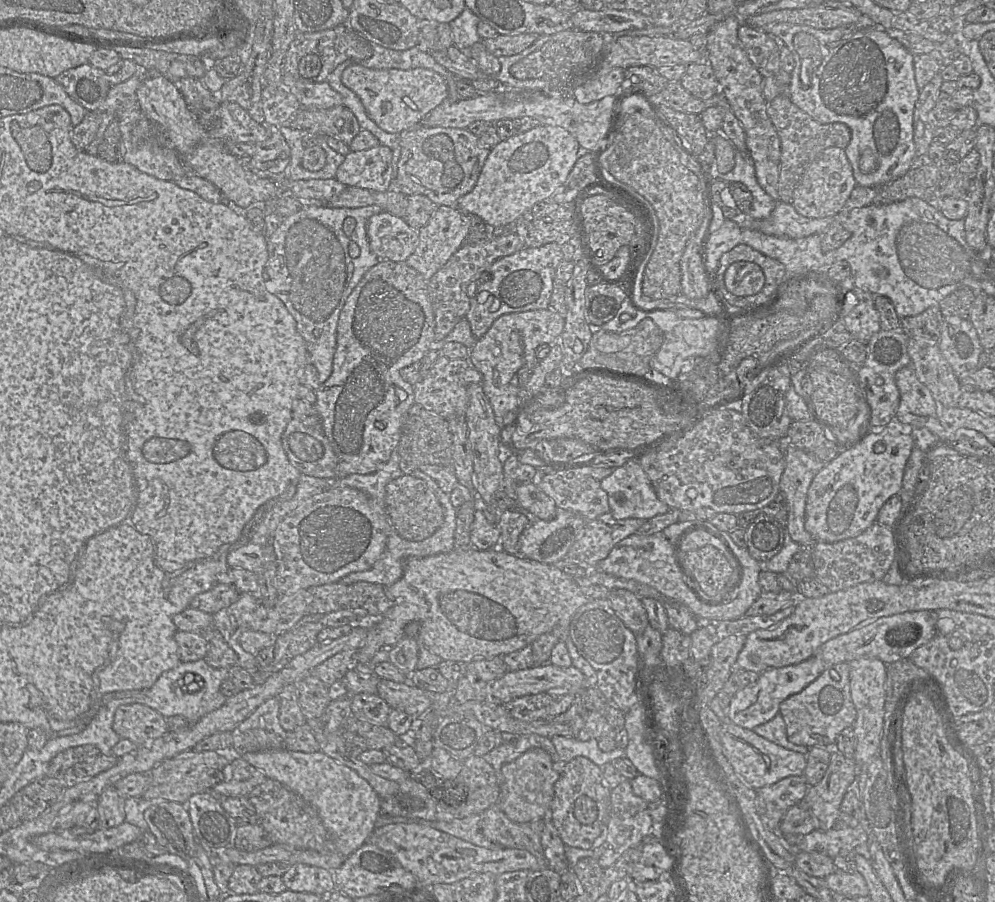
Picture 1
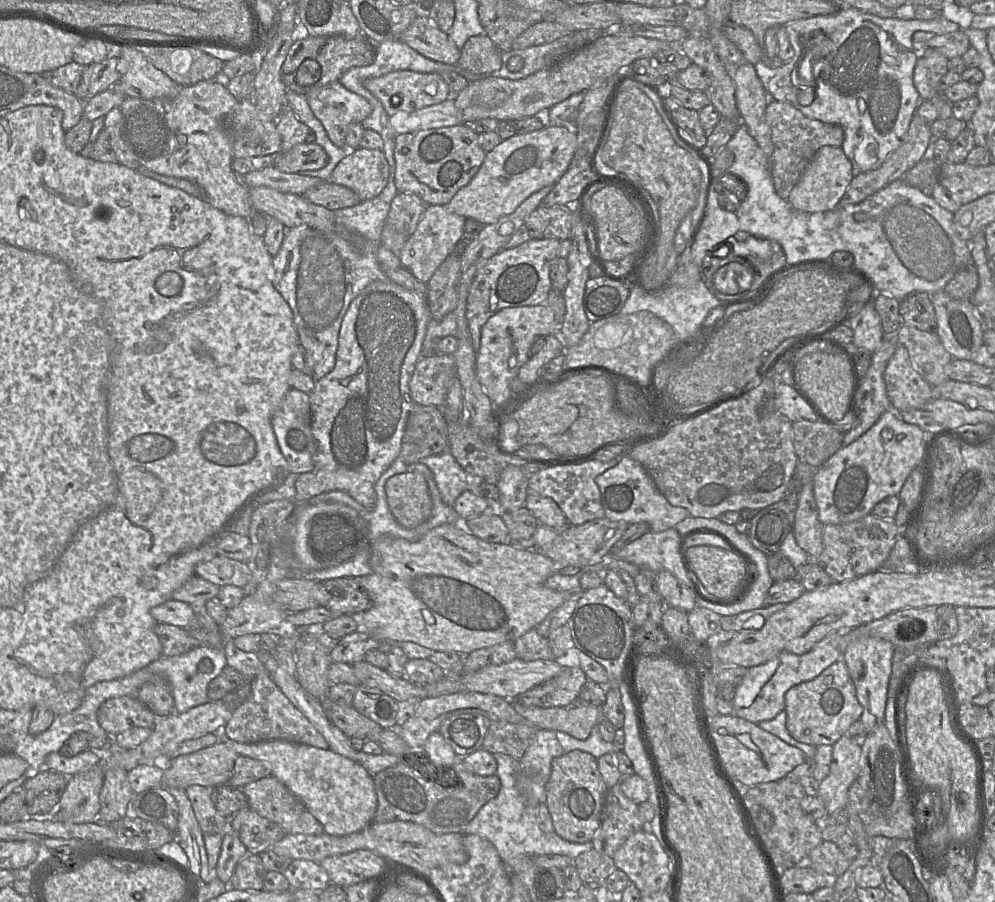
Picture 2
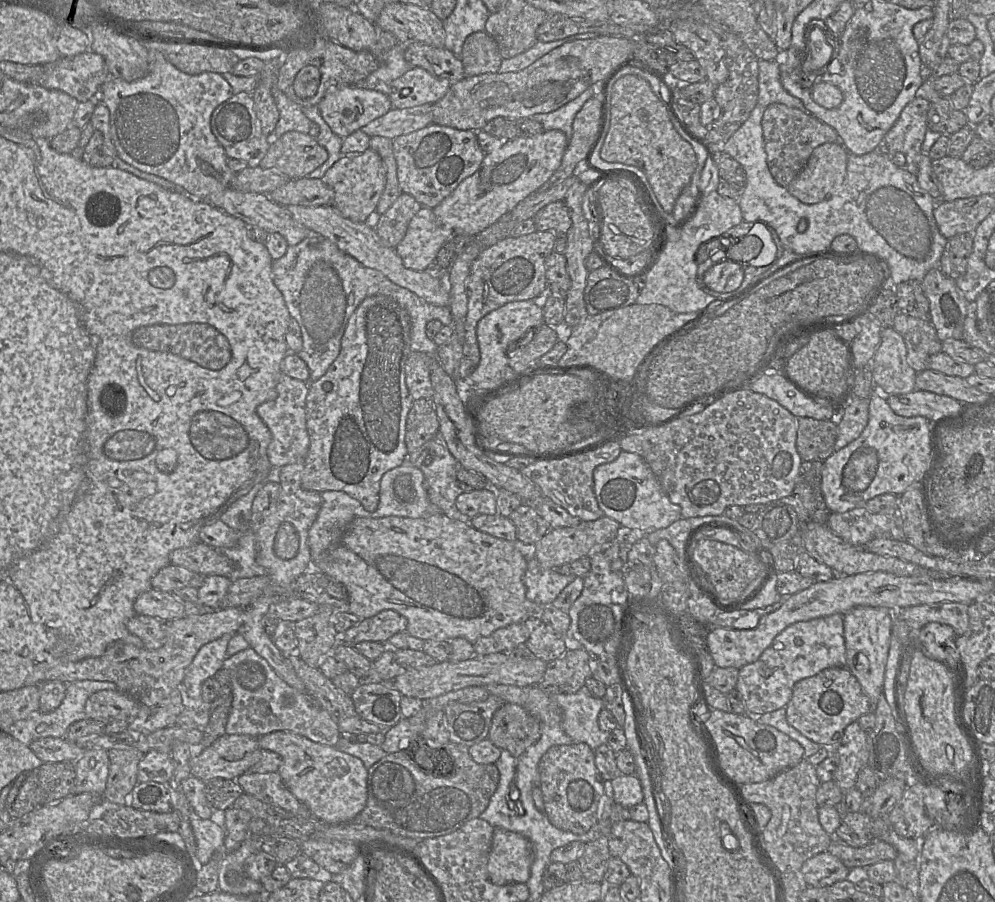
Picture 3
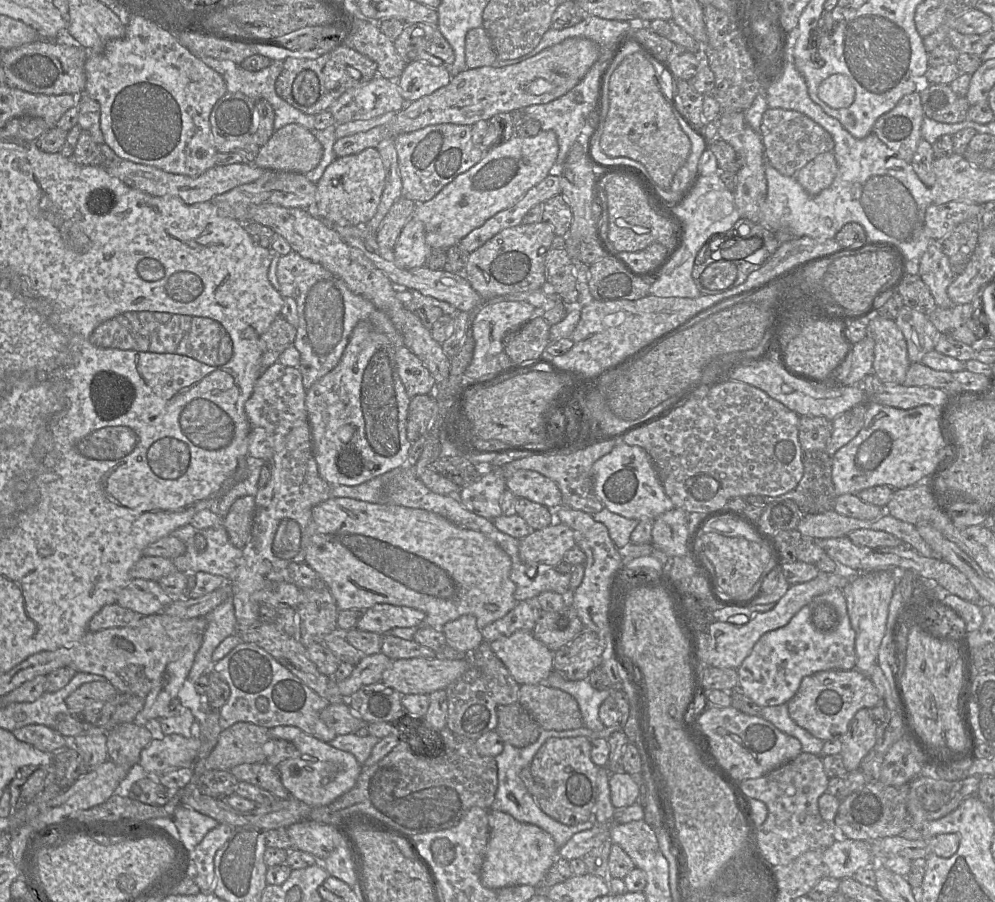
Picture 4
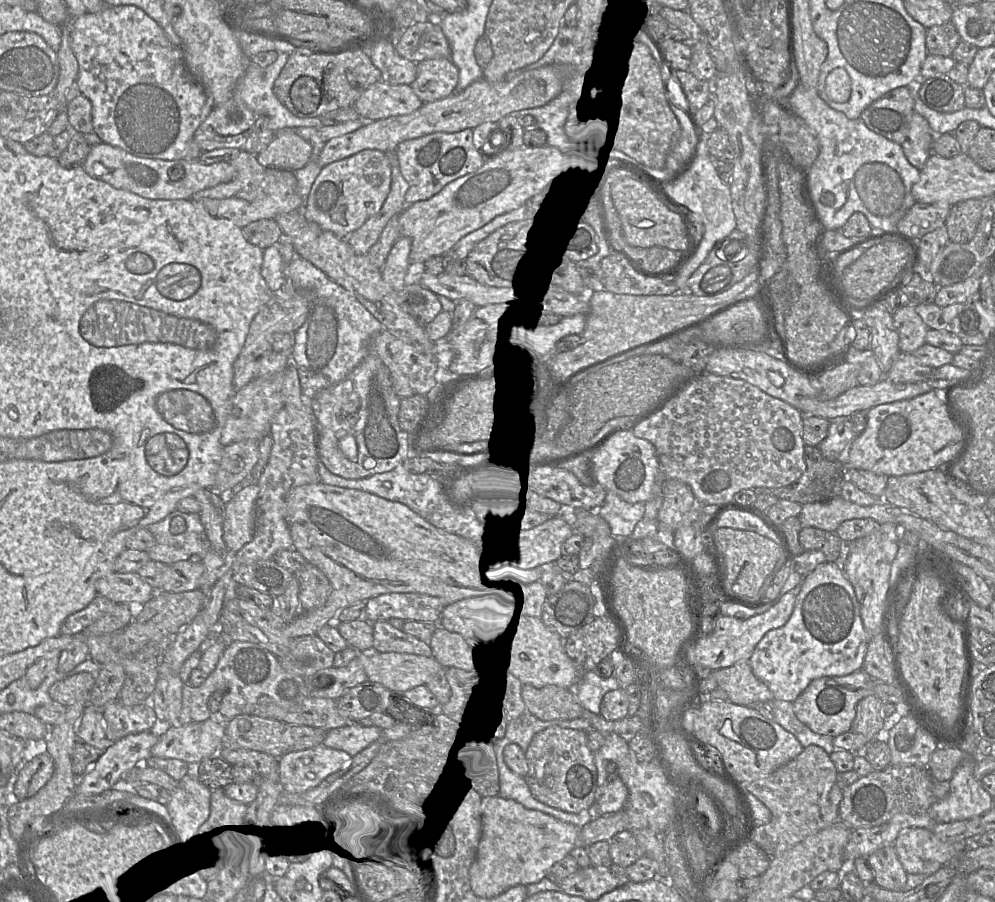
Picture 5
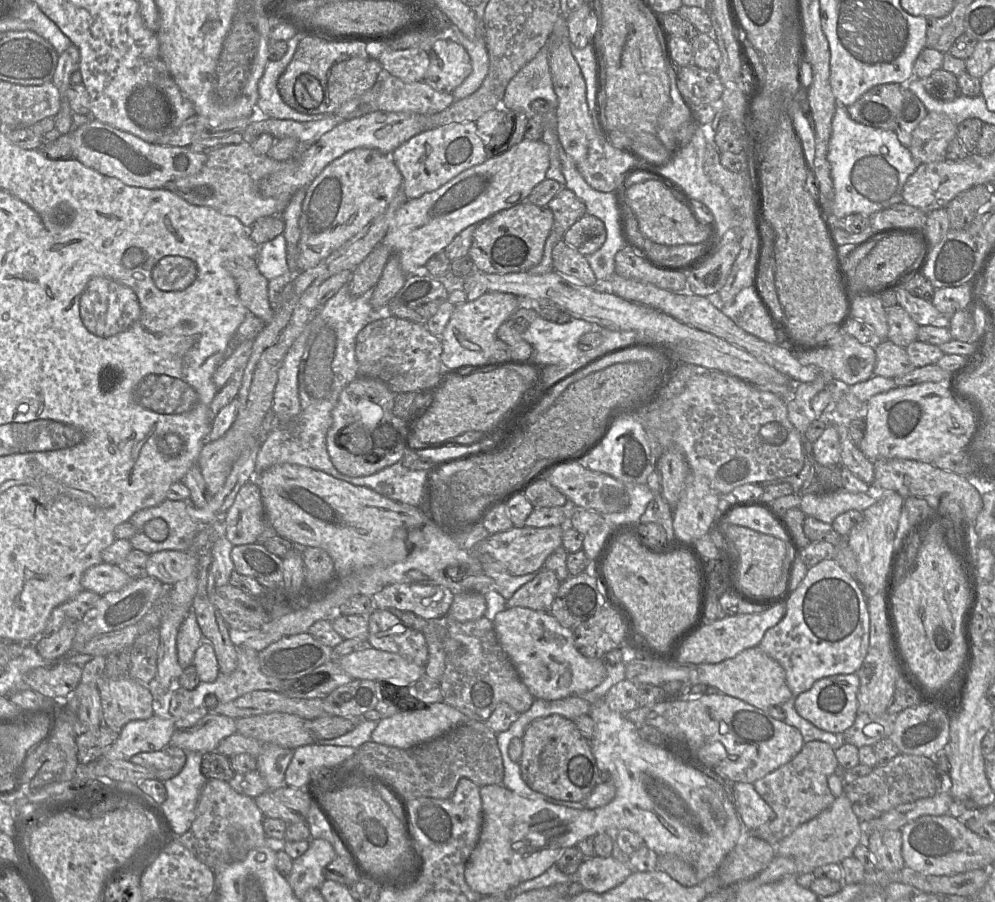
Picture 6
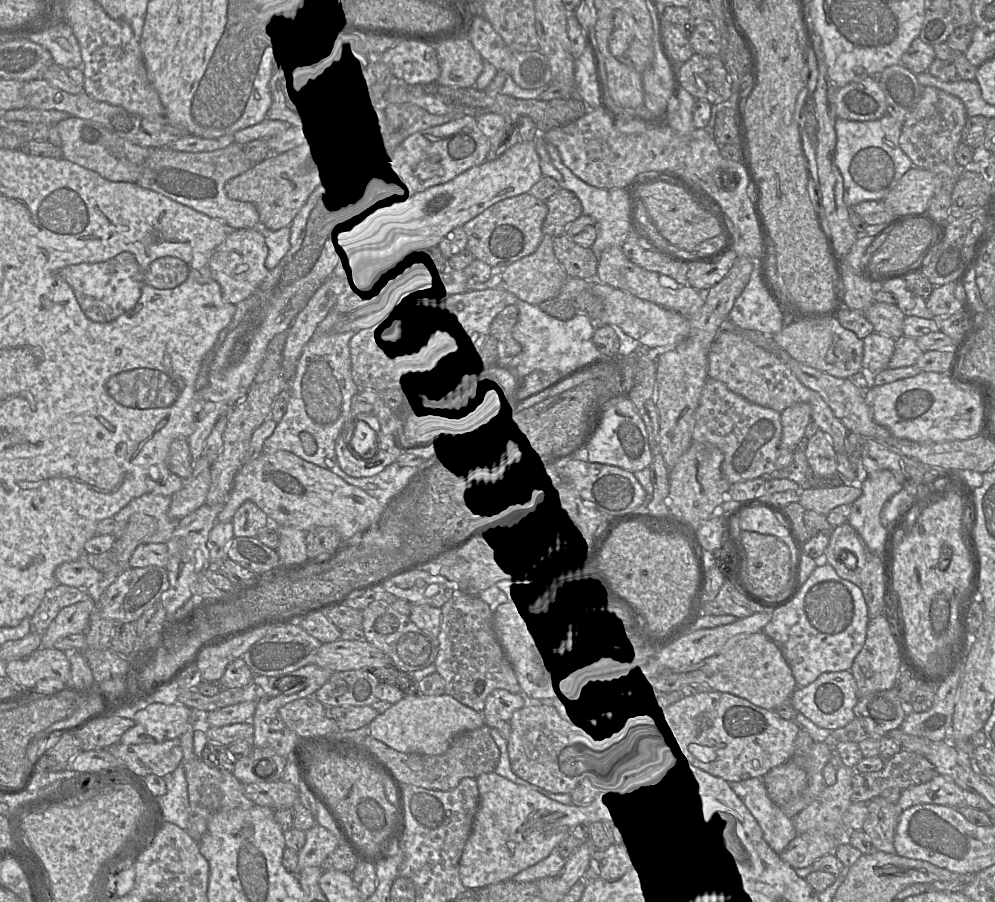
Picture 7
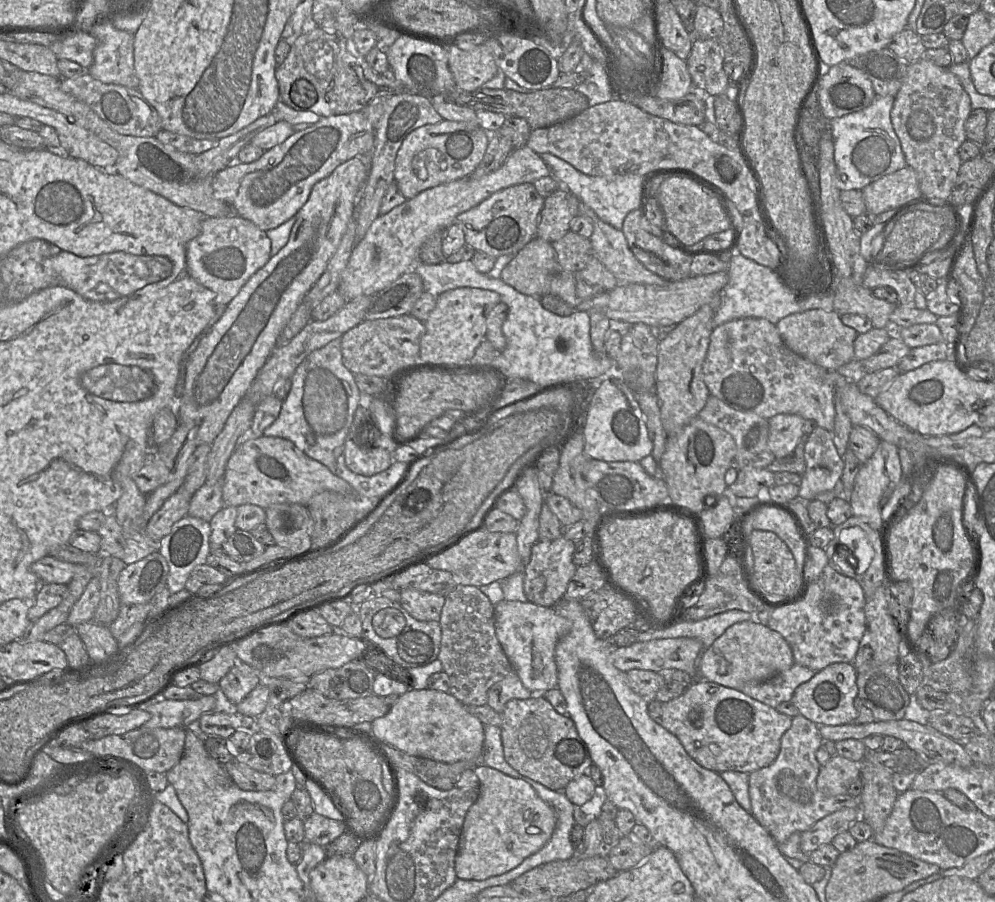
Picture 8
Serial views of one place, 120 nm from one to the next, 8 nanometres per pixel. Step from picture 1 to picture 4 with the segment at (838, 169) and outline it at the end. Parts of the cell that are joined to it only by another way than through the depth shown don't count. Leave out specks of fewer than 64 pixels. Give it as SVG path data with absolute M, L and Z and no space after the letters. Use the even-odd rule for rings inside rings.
M833 151L817 155L809 161L795 178L810 196L817 196L833 183L838 171Z

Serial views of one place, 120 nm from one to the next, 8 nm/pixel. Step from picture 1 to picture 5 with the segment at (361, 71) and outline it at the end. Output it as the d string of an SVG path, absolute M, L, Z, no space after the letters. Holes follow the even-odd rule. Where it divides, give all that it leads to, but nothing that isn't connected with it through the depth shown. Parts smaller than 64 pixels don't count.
M450 57L425 59L417 63L417 77L410 84L423 101L450 95L458 83L459 71Z

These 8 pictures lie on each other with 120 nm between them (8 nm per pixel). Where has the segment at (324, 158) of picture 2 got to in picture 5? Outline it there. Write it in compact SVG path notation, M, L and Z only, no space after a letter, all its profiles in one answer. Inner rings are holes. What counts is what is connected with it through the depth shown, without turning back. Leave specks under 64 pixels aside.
M282 128L274 132L268 146L256 155L265 167L296 171L311 160L312 145L296 134L292 128Z

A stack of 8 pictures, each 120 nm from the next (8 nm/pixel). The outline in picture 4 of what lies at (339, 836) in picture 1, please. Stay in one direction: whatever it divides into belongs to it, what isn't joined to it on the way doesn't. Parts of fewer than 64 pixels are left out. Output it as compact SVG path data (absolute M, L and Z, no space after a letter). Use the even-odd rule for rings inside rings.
M278 726L269 729L271 740L285 740L291 742L295 748L295 756L291 757L277 767L281 782L289 794L312 808L325 806L352 789L362 771L362 766L353 754L336 749L328 743L322 742L295 726Z

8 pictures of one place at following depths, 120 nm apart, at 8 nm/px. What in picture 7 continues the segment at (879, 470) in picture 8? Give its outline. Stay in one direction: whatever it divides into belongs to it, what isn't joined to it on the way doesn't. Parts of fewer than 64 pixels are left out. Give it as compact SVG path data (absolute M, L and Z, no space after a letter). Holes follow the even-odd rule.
M890 470L870 473L862 484L862 494L851 504L848 523L864 541L867 548L879 556L881 567L884 563L887 542L893 531L891 523L886 528L881 512L888 500L903 489Z

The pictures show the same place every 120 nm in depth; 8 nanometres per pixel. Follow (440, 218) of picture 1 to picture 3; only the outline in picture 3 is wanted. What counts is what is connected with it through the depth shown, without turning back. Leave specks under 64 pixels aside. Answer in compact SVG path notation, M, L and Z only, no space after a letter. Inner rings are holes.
M421 207L411 219L405 236L395 247L406 268L424 271L432 269L440 248L455 233L443 226L433 209Z

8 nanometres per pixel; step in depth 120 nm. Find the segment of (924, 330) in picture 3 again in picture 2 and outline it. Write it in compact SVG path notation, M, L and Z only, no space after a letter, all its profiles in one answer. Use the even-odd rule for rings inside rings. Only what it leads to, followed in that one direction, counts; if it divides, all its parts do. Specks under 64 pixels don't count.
M903 323L896 334L896 340L898 345L906 347L914 369L931 387L949 379L945 366L952 356L943 347L936 333Z

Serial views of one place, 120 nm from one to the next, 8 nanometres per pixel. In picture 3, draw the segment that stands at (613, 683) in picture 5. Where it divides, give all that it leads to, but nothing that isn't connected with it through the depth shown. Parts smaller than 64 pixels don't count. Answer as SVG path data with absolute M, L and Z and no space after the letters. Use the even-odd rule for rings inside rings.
M585 686L574 694L550 696L563 711L561 728L575 743L585 743L593 751L607 744L610 733L602 731L598 723L603 699L592 697Z

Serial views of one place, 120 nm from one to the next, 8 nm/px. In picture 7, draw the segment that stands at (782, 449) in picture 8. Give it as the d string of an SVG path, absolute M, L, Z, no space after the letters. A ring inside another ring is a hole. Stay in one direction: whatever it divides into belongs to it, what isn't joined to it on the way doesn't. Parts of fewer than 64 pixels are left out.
M800 402L781 412L781 446L793 450L805 435L807 425L812 421L812 409L808 403Z

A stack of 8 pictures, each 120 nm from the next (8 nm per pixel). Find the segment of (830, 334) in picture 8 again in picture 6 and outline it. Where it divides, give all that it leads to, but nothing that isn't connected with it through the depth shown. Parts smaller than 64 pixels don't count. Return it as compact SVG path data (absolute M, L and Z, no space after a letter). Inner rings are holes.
M844 332L820 349L793 354L800 363L814 365L848 386L866 381L874 375L875 343L861 344Z

